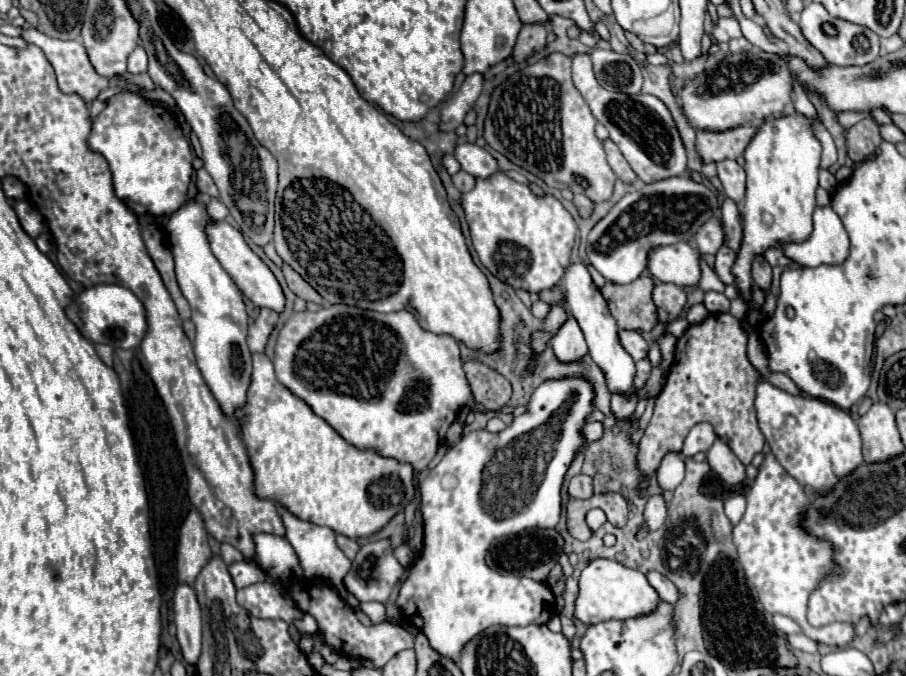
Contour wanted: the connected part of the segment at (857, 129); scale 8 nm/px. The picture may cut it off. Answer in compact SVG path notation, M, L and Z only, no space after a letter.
M864 117L846 131L846 149L848 149L848 157L854 163L860 163L868 155L872 155L880 143L882 143L880 127L870 117Z

